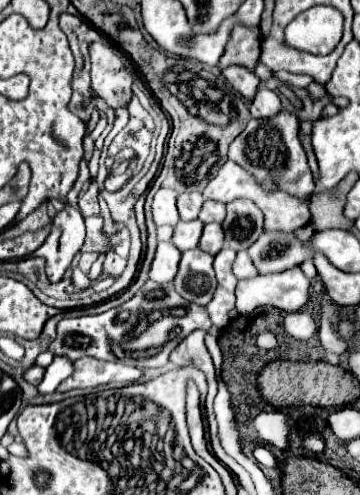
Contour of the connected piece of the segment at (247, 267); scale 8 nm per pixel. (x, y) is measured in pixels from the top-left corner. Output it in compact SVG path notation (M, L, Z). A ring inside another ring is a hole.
M239 251L239 253L237 253L235 263L233 263L233 275L235 275L237 279L247 279L247 277L257 275L257 269L255 269L255 265L251 263L247 251Z

